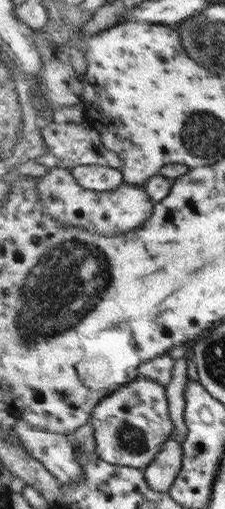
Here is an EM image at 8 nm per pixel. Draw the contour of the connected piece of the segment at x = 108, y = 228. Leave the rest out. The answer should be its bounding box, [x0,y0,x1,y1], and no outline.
[38,166,155,237]

